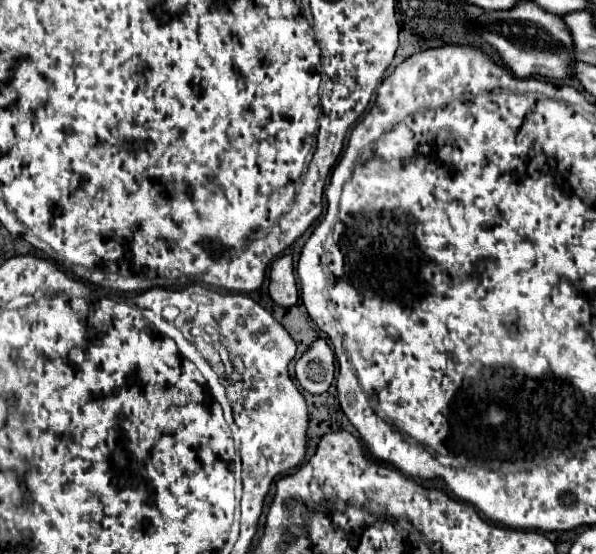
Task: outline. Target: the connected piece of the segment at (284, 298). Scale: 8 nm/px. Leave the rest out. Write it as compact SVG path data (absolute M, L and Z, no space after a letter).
M285 254L277 258L271 266L271 276L269 276L269 294L279 306L293 306L297 304L299 292L297 292L297 282L293 274L293 256Z

